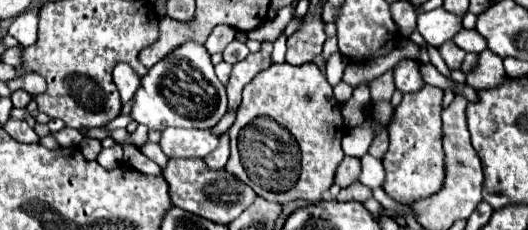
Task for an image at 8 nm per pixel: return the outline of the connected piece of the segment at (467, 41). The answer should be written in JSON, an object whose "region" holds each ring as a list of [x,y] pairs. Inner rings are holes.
{"region":[[[462,28],[454,36],[454,44],[464,52],[472,52],[472,54],[480,54],[482,50],[486,50],[486,40],[476,30],[466,30],[466,28]]]}

